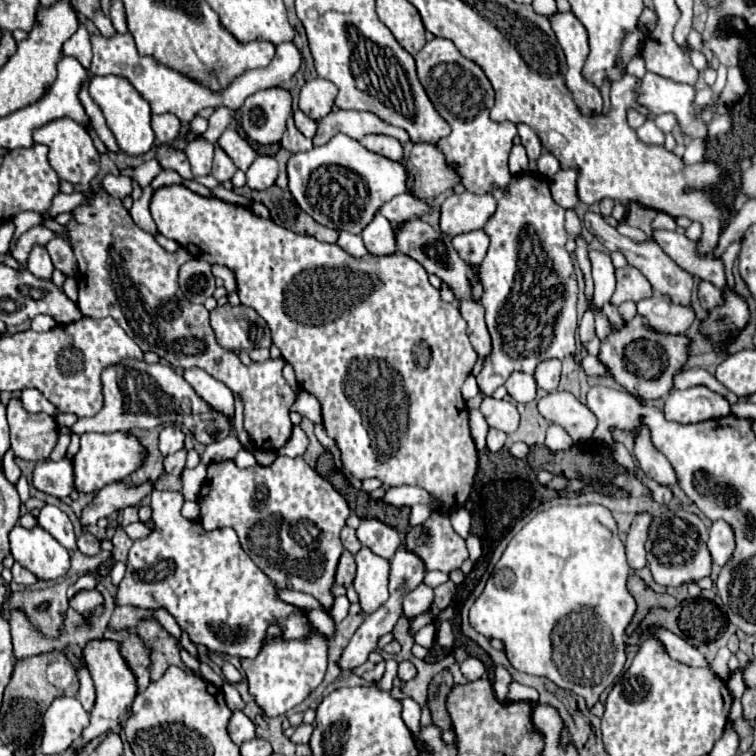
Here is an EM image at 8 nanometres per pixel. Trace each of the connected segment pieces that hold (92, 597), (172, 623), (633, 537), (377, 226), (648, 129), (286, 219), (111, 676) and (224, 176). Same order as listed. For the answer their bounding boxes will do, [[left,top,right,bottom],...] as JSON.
[[69,588,103,614],[153,608,181,638],[627,512,651,572],[361,214,395,254],[635,122,665,146],[233,186,339,244],[73,640,137,754],[211,148,237,184]]

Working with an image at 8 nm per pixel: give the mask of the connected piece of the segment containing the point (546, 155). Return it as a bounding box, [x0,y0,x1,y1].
[537,152,559,178]

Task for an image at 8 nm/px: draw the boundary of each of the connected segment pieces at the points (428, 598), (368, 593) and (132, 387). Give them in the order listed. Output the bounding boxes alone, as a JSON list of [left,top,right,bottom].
[[403,584,433,618],[355,548,389,612],[69,358,229,446]]

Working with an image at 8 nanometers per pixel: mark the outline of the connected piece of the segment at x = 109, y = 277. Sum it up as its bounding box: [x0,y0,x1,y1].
[65,184,297,452]

